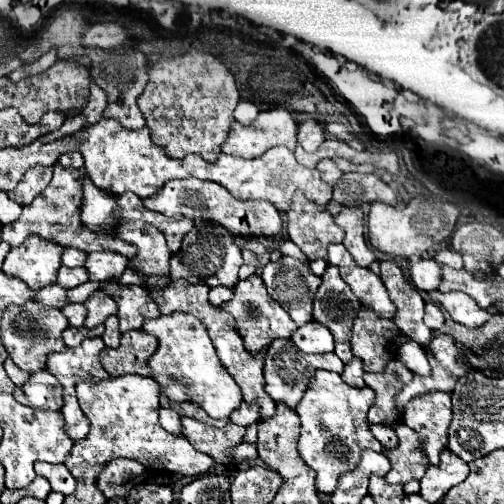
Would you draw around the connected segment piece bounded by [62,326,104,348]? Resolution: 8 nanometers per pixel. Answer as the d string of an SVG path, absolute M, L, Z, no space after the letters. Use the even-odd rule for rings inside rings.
M96 326L96 328L66 328L64 330L64 334L62 334L62 338L64 338L64 344L68 346L68 348L74 348L74 346L78 346L84 338L94 338L94 336L100 336L104 332L104 326Z

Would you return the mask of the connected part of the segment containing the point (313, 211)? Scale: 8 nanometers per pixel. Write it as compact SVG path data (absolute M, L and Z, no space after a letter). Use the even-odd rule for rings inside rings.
M296 190L292 206L286 212L286 230L290 240L308 256L308 260L326 260L328 244L338 244L344 238L344 230L336 226L334 216L328 210L320 210L312 200L304 198Z

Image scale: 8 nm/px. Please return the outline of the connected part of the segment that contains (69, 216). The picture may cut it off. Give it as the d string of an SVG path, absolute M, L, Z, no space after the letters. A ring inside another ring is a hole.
M54 164L54 176L50 180L50 184L46 186L46 190L42 194L38 194L32 204L24 206L20 218L12 224L2 226L2 240L10 244L10 248L20 246L28 236L36 234L44 240L56 242L60 246L72 246L78 248L82 252L94 252L94 250L112 250L112 252L120 252L126 258L134 256L134 246L126 244L124 240L112 236L112 234L100 234L100 232L90 232L82 222L80 222L80 204L82 204L82 178L84 172L82 170L72 170L72 168L62 168L58 164Z

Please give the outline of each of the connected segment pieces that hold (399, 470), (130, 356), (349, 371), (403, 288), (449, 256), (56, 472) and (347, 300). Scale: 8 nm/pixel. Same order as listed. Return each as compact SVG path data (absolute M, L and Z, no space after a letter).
M394 424L392 430L398 434L396 448L384 448L386 458L390 460L392 468L384 476L390 484L406 484L410 480L420 480L428 468L428 458L420 448L420 440L416 432L408 430L408 426Z
M130 330L122 334L120 346L116 350L104 348L100 352L100 360L110 376L120 376L126 372L150 376L152 372L146 366L146 358L154 354L156 348L158 342L154 336L146 334L144 330Z
M352 358L350 364L346 364L346 368L344 368L344 372L342 372L344 382L346 382L348 386L362 388L362 386L364 386L362 376L364 376L364 370L362 370L362 362L360 362L360 358Z
M380 262L380 268L382 268L380 278L386 282L390 300L398 308L394 324L402 330L406 338L426 348L428 342L432 340L432 330L426 328L422 322L424 300L420 292L402 276L402 270L394 262Z
M442 248L434 254L434 260L440 262L440 264L446 264L446 266L452 266L452 268L462 268L462 256L452 250L452 248Z
M36 462L34 466L36 474L46 478L52 486L54 492L60 492L64 496L72 494L76 490L76 482L74 476L68 472L68 468L64 464L48 464L48 462Z
M328 266L322 284L314 296L314 320L326 326L336 342L350 340L352 322L360 310L358 298L338 274L336 266Z

